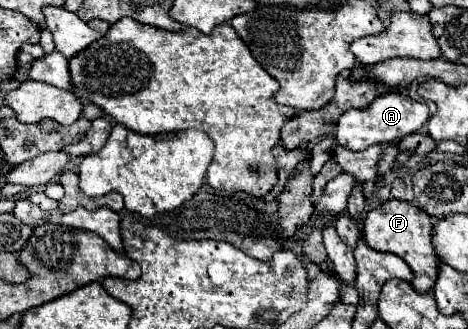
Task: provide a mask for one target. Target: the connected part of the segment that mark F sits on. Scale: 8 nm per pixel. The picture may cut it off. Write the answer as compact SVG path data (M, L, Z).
M391 199L367 213L367 219L363 223L363 239L375 251L387 251L399 255L413 269L415 291L427 293L435 285L437 267L439 267L439 257L435 255L431 245L431 229L433 229L431 217L425 211L419 211L419 207L407 201Z

